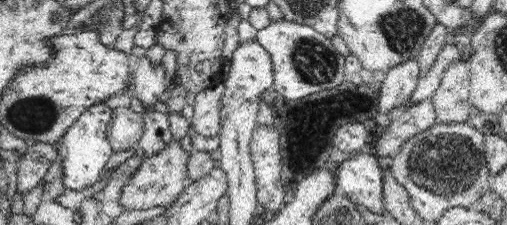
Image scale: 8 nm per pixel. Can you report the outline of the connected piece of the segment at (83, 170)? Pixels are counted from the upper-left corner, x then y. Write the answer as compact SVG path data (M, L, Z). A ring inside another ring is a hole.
M98 103L81 114L65 133L60 146L65 150L61 161L60 178L70 191L84 191L100 180L104 167L115 154L108 142L107 131L111 122L113 103Z

